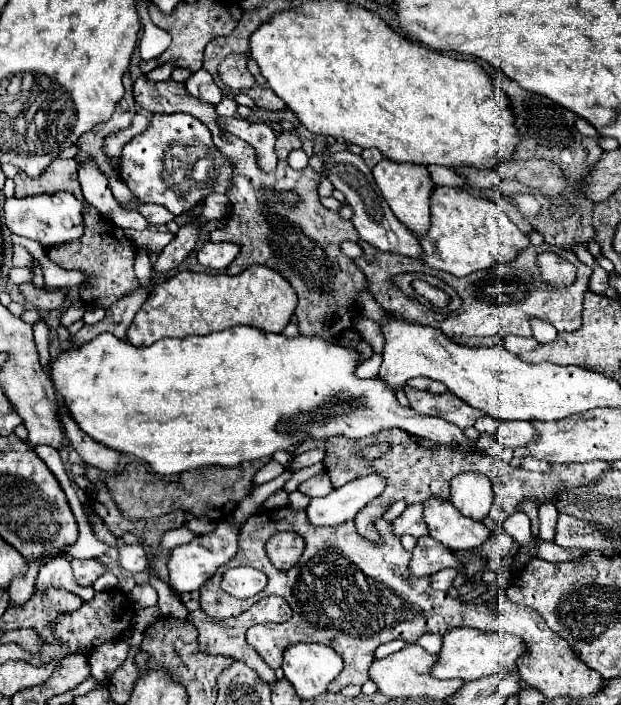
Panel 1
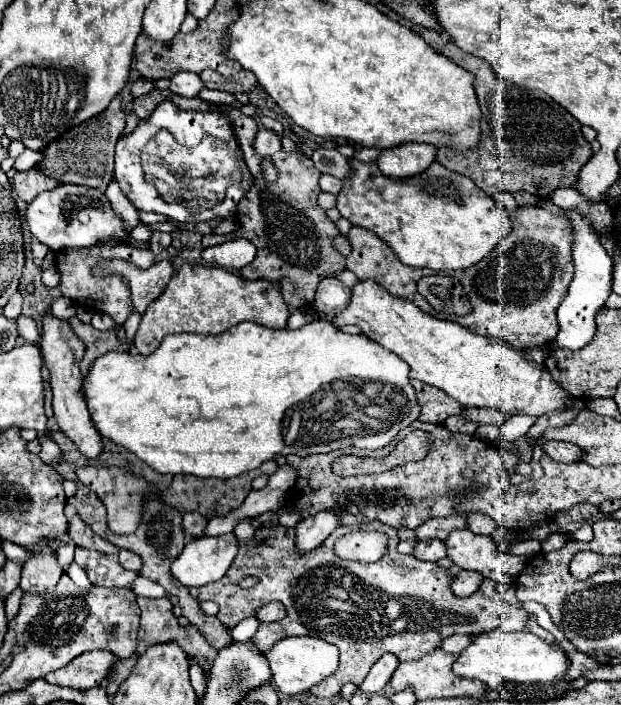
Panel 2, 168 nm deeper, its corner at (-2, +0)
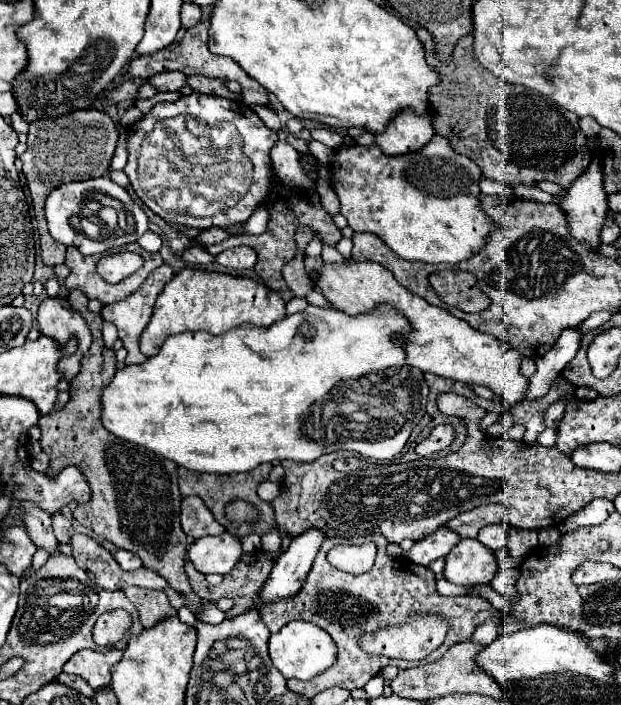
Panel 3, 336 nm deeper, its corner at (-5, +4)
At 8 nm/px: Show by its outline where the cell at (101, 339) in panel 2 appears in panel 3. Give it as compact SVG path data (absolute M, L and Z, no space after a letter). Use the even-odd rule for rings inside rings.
M73 290L69 304L79 312L93 334L93 344L81 360L81 372L73 380L71 400L59 412L51 412L39 418L41 446L51 458L47 468L49 476L59 474L65 466L77 466L91 486L91 500L79 504L73 518L93 530L97 536L113 542L117 548L135 552L143 566L155 570L167 580L167 584L185 598L185 606L191 612L199 612L201 598L193 592L185 574L185 552L187 534L181 528L181 494L177 488L177 464L165 460L137 444L125 442L113 436L101 424L101 402L99 394L107 382L111 382L117 366L115 350L107 348L101 338L101 316L87 310L89 298Z

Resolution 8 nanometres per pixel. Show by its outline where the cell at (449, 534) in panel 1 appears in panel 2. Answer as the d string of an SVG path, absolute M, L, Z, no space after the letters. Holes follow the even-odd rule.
M454 530L448 540L448 558L462 570L478 572L500 584L510 584L524 568L524 558L502 554L488 536L476 536L470 530Z

